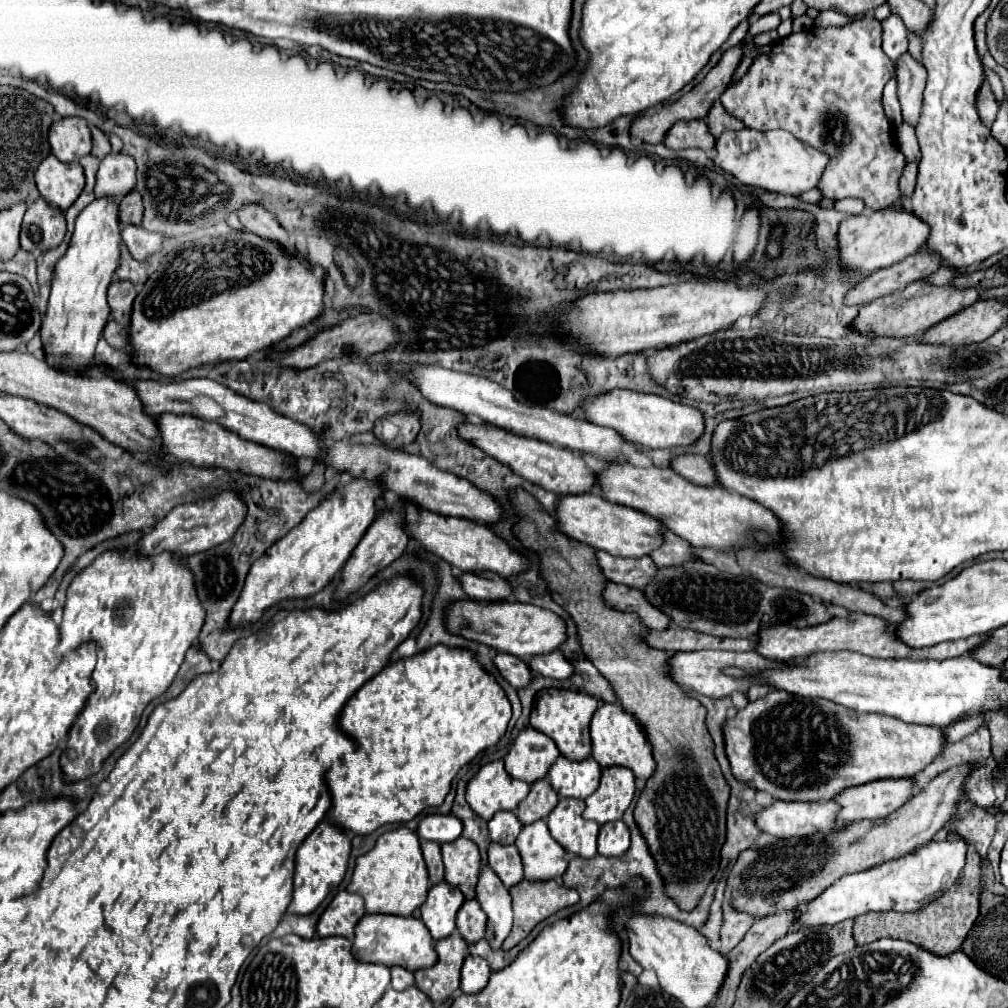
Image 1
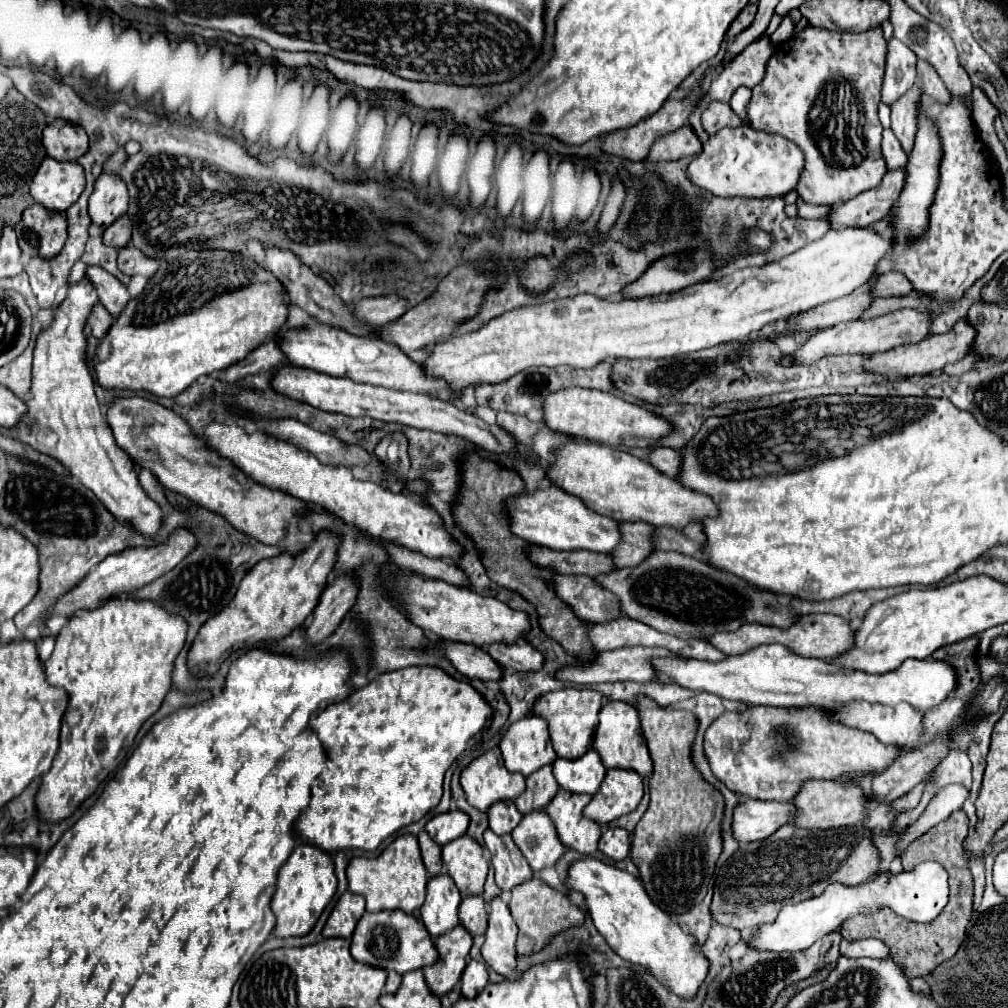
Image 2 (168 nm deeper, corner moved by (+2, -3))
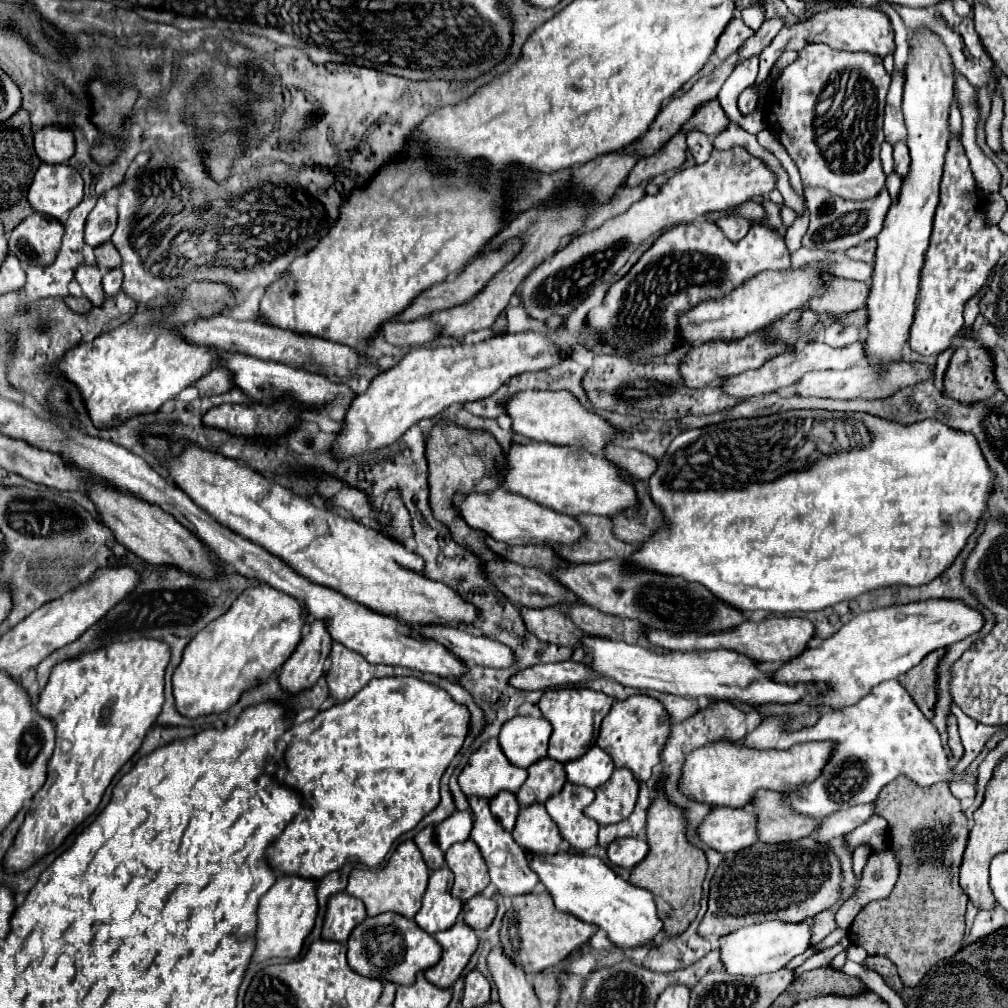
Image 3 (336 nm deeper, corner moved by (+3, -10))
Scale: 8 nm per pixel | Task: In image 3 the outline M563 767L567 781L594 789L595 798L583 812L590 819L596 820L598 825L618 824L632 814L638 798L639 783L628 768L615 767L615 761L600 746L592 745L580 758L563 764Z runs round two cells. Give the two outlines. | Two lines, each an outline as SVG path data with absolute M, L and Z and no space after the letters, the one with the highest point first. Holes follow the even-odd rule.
M592 745L585 754L563 764L567 781L595 789L607 783L615 772L615 761L598 745Z
M615 767L611 779L594 789L593 802L584 808L585 815L600 826L618 824L629 818L635 808L639 783L628 768Z

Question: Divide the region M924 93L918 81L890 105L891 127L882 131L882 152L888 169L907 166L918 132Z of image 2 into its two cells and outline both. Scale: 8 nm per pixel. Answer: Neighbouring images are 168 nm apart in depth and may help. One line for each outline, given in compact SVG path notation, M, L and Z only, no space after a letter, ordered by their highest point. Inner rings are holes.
M916 81L890 105L890 128L908 154L913 150L916 141L920 113L924 107L923 104L919 105L919 101L924 101L923 96L921 85Z
M891 128L882 131L882 144L881 144L883 158L887 162L888 169L899 168L907 166L909 154L903 149L899 139L895 137L895 133Z

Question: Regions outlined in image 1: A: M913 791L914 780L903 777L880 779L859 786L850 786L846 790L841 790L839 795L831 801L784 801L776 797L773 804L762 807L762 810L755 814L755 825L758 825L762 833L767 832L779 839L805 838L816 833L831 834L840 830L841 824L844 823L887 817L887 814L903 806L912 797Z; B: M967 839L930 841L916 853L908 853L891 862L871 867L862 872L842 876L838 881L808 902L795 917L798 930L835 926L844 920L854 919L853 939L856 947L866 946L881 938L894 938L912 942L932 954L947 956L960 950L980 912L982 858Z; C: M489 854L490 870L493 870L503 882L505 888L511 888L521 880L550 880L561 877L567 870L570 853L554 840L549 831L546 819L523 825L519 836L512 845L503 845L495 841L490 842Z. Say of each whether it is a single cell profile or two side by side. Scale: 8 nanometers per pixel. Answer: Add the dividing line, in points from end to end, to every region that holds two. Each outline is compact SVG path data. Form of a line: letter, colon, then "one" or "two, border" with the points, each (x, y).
A: two, border (832, 801), (839, 807), (836, 820), (840, 824)
B: two, border (968, 841), (964, 865), (958, 878), (938, 899), (913, 912), (867, 911), (853, 918)
C: two, border (515, 843), (514, 845), (521, 858), (524, 878)

